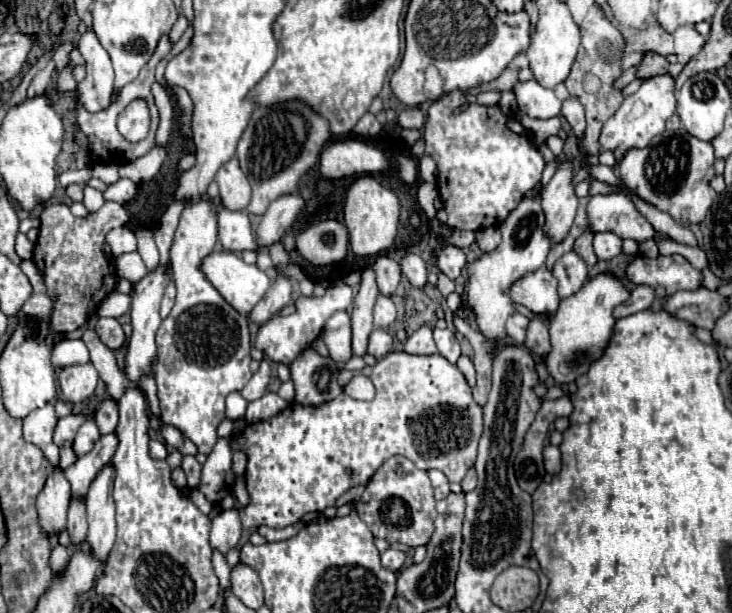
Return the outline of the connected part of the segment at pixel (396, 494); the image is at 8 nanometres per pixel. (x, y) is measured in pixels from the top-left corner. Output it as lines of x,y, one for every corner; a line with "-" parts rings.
391,457
367,483
367,489
357,503
357,513
375,537
387,539
389,543
405,543
409,547
427,545
437,517
433,487
427,471
417,469
405,457

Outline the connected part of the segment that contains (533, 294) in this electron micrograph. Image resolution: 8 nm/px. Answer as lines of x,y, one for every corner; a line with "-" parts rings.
547,267
525,273
505,293
515,303
525,305
529,311
545,315
553,315
561,301
557,295
557,281

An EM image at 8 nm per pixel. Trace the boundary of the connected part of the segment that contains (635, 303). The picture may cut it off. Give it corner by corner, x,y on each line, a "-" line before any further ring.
639,285
639,287
631,289
631,295
629,295
627,303
621,303
619,307
613,309
613,317
615,319
627,317
631,313
637,313
637,311
647,309
651,303
653,303
653,289
649,289
645,285

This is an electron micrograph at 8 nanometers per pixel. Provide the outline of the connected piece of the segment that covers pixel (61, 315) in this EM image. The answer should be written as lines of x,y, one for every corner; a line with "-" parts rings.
105,201
105,205
89,213
87,217
75,217
67,205
47,205
41,213
39,239
33,251
33,263
45,275
49,295
55,301
53,329
75,331
83,327
99,309
103,299
115,289
117,275
113,259
103,251
103,237
109,229
121,227
129,221
127,211
121,203

